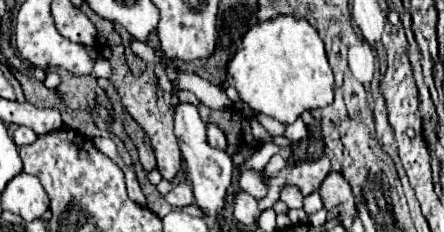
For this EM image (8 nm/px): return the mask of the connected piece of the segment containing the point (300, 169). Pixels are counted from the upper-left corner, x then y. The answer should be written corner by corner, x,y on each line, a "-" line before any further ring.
322,157
318,161
306,161
300,165
286,165
278,173
278,177
262,179
264,183
268,183
268,195
264,199
260,199
258,205
262,211
274,207
274,203
279,200
280,189
284,185
296,185
302,191
302,195
310,195
320,189
322,181
326,179
328,173
330,173
330,159
328,157

